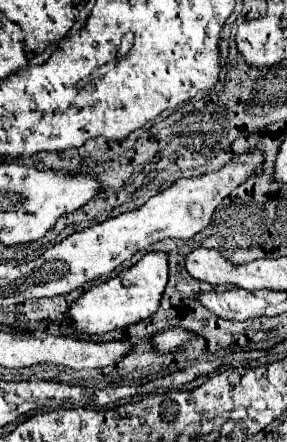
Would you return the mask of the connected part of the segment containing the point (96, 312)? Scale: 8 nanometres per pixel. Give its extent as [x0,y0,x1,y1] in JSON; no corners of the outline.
[66,253,168,333]

